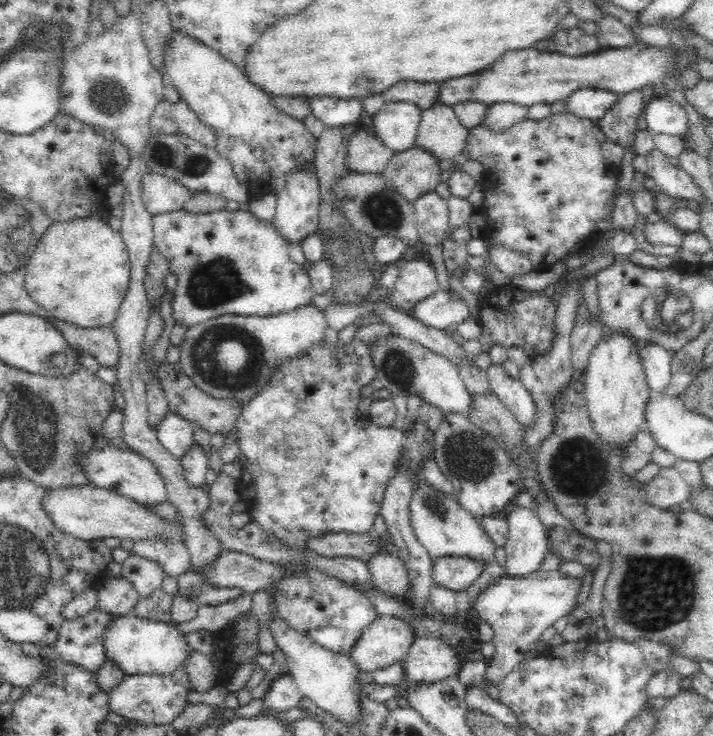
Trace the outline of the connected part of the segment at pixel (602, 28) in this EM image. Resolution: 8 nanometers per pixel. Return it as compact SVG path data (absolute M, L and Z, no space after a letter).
M602 16L602 20L596 22L596 27L598 27L598 33L594 36L601 49L630 48L640 44L633 32L614 16Z

